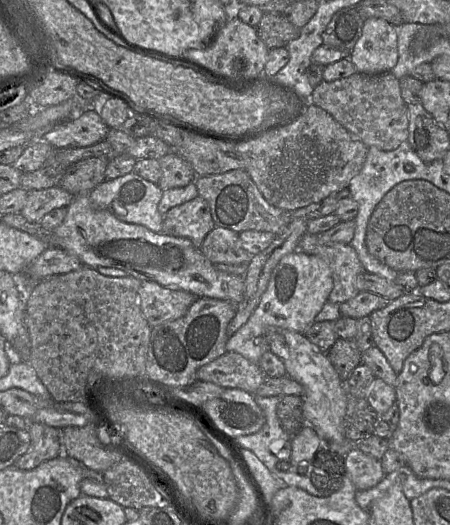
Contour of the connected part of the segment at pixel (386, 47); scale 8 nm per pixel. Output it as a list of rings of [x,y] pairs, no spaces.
[[[382,18],[364,19],[362,34],[348,58],[358,73],[390,72],[398,61],[397,28]]]

